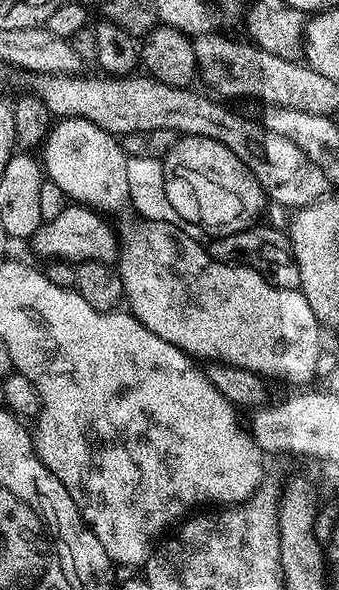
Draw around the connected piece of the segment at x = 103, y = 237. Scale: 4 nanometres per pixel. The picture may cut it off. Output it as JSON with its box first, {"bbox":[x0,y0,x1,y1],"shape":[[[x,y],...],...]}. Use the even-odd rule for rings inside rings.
{"bbox":[31,205,119,264],"shape":[[[67,205],[59,217],[42,221],[35,229],[31,246],[45,261],[64,261],[66,263],[107,263],[116,264],[119,250],[119,235],[106,216],[84,205]]]}

